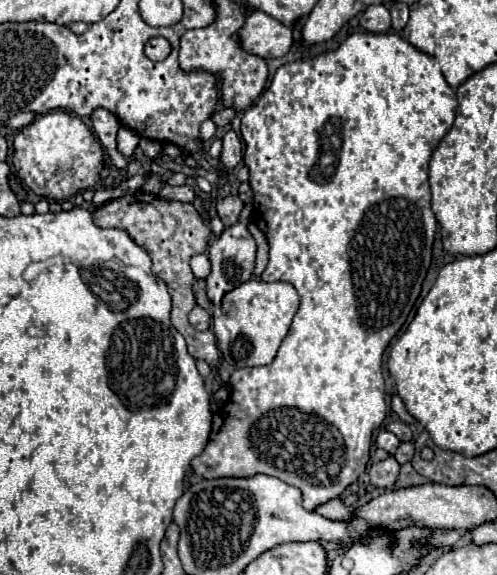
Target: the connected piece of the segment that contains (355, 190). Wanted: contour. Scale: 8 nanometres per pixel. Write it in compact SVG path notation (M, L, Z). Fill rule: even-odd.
M358 32L346 38L336 50L326 52L314 60L300 60L300 62L280 66L268 90L244 112L240 134L246 146L244 164L250 168L250 188L254 194L252 222L266 234L270 244L270 262L260 278L264 282L290 282L300 294L300 308L272 364L254 366L254 368L236 368L232 372L230 376L232 392L230 392L230 402L226 404L222 426L212 428L208 446L200 456L192 460L190 466L194 474L202 478L250 478L256 474L268 474L290 486L300 488L304 508L312 512L320 504L338 498L366 470L370 458L372 434L382 426L386 418L382 354L390 344L390 340L406 322L430 266L432 242L436 234L436 218L430 210L428 162L432 158L432 152L440 144L440 140L452 128L456 108L458 108L456 92L446 82L440 64L434 56L418 50L396 32L384 32L384 34ZM310 416L320 418L324 422L310 422Z

